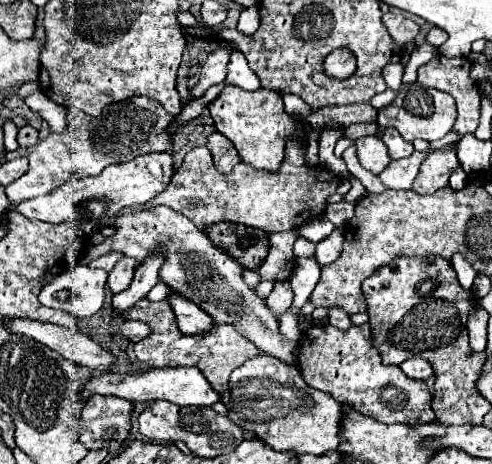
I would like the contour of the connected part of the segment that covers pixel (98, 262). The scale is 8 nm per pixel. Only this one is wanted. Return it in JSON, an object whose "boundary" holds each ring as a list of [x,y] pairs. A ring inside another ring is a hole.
{"boundary":[[[107,252],[107,254],[103,254],[103,256],[99,256],[99,258],[95,258],[89,266],[93,266],[93,268],[103,268],[103,270],[111,270],[113,268],[113,264],[115,262],[119,262],[123,258],[123,254],[121,252]]]}

